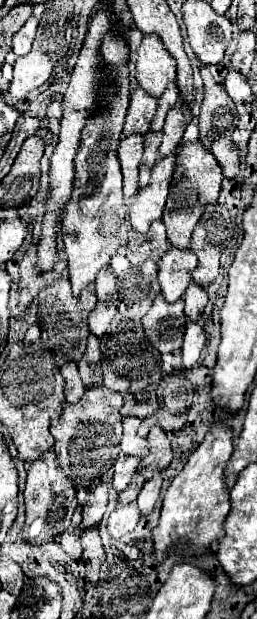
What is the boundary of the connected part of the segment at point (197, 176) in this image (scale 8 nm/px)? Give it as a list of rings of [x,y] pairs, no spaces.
[[[185,144],[175,150],[177,164],[175,164],[175,174],[173,174],[173,184],[169,190],[167,206],[163,212],[163,224],[167,226],[167,238],[171,246],[175,248],[189,248],[193,228],[201,220],[205,208],[209,204],[217,204],[219,192],[221,192],[221,166],[217,164],[215,156],[203,146],[203,144]]]

